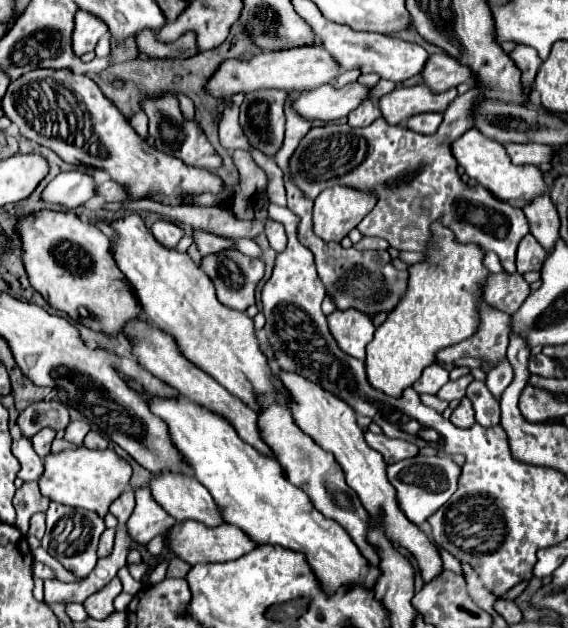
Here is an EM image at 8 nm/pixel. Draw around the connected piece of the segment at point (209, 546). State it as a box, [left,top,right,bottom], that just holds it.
[167,521,257,565]

